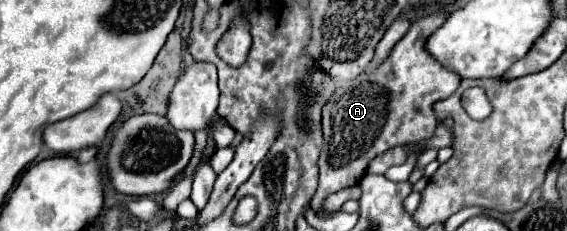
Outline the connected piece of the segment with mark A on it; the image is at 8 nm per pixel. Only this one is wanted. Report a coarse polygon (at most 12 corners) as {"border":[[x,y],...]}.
{"border":[[412,21],[390,57],[322,111],[310,203],[356,185],[376,155],[426,141],[462,77]]}

